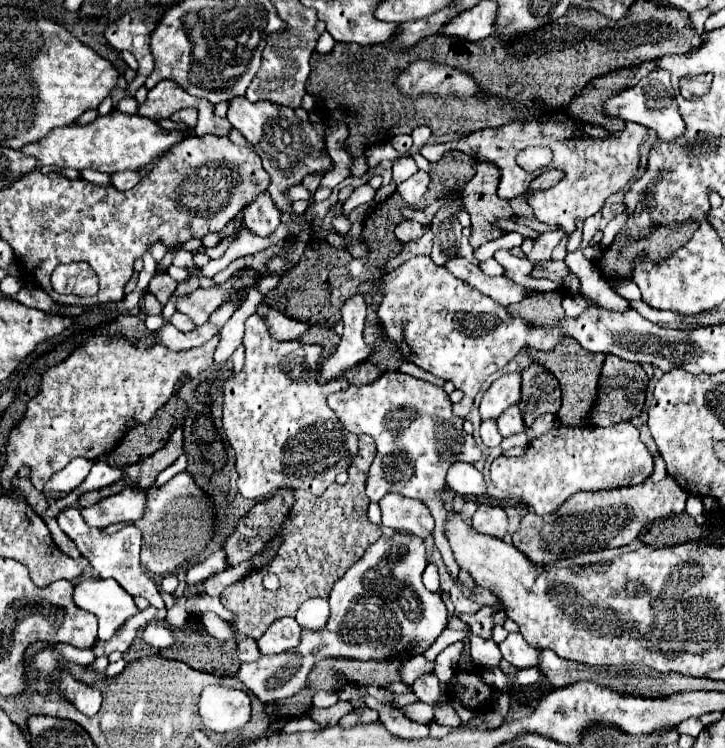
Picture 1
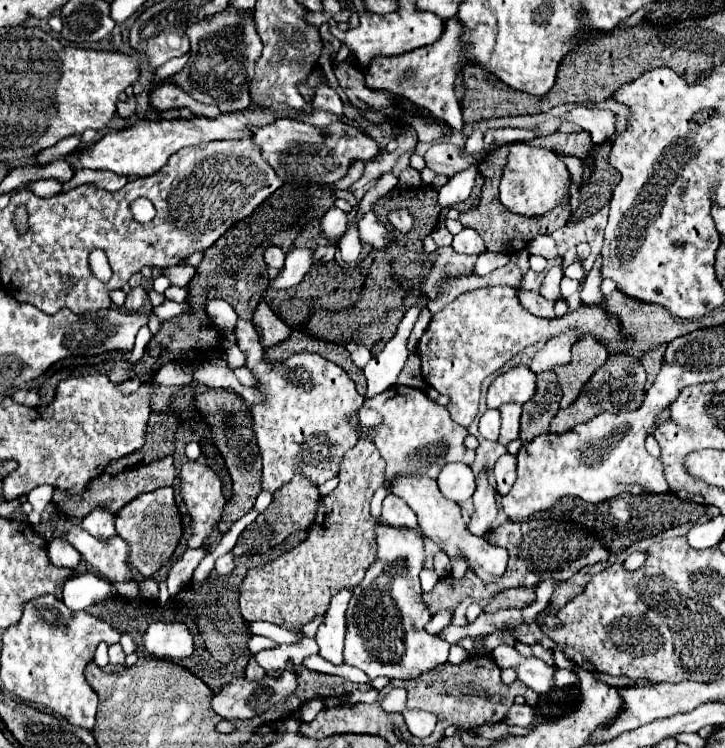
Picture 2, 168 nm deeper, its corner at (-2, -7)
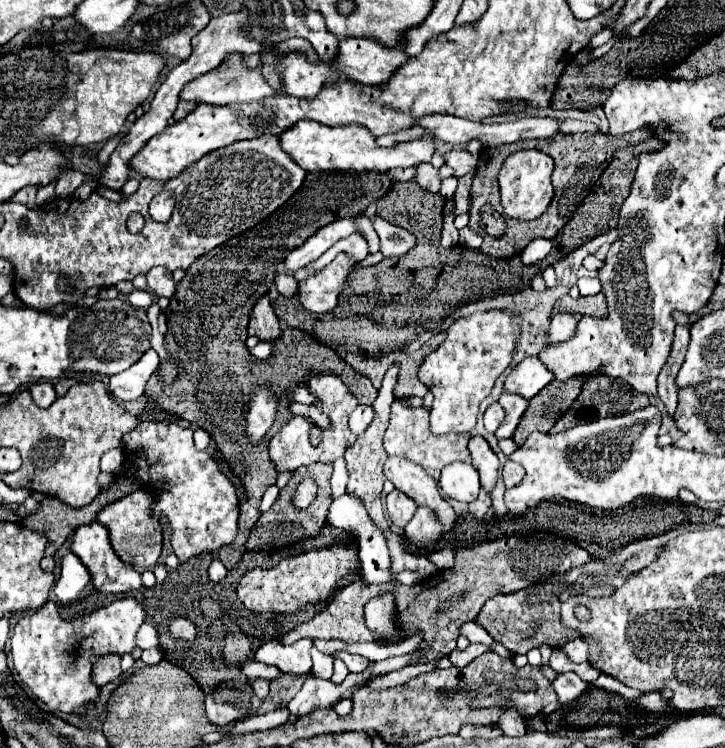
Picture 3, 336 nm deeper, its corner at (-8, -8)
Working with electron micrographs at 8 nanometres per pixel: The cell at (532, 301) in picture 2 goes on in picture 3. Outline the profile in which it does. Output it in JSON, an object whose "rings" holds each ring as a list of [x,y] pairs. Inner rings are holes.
{"rings":[[[557,314],[552,318],[549,326],[549,338],[545,340],[545,346],[553,346],[565,340],[571,340],[577,332],[577,320],[573,314]],[[559,322],[559,324],[557,324]]]}

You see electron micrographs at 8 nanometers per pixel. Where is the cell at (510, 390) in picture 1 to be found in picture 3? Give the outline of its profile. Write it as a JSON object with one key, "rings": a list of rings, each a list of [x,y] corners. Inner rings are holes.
{"rings":[[[539,356],[525,358],[519,362],[511,374],[505,380],[505,392],[521,394],[523,398],[531,400],[539,390],[543,390],[551,380],[555,380],[553,372],[545,368],[545,364],[539,360]]]}

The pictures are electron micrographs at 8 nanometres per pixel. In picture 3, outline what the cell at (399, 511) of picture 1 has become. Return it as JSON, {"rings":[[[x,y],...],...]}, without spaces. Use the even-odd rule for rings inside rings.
{"rings":[[[393,490],[391,494],[387,494],[385,504],[387,504],[389,520],[391,520],[397,528],[405,528],[405,524],[413,518],[413,514],[415,514],[415,510],[417,510],[415,502],[413,502],[409,496],[405,496],[403,492],[399,492],[399,490]]]}

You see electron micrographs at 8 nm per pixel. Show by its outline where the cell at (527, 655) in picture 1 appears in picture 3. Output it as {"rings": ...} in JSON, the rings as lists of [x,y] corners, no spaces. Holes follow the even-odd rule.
{"rings":[[[567,672],[567,674],[557,676],[557,680],[553,682],[553,688],[559,696],[559,702],[563,706],[569,706],[571,702],[575,702],[587,690],[587,684],[577,674]]]}

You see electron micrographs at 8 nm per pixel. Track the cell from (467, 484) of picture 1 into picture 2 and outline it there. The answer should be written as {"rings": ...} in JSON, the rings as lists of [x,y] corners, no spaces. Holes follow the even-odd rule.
{"rings":[[[447,463],[439,473],[437,483],[441,493],[455,503],[463,503],[475,493],[475,475],[465,463]]]}

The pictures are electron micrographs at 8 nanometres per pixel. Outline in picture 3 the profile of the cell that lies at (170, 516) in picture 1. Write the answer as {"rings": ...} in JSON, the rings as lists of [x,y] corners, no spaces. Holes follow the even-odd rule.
{"rings":[[[137,490],[131,492],[129,496],[123,496],[121,500],[115,500],[113,504],[107,504],[99,514],[97,520],[99,524],[105,524],[105,528],[109,528],[109,542],[113,544],[113,550],[117,552],[117,556],[135,568],[153,568],[159,560],[161,554],[161,524],[155,516],[151,516],[151,504],[153,504],[153,496],[149,496],[149,492],[145,490]]]}

